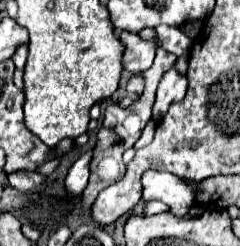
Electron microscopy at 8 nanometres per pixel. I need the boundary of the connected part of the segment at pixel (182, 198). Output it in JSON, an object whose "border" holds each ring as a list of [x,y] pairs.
{"border":[[[148,170],[142,176],[142,186],[144,200],[160,200],[168,204],[170,212],[176,216],[186,216],[188,208],[196,198],[196,190],[170,172]]]}

